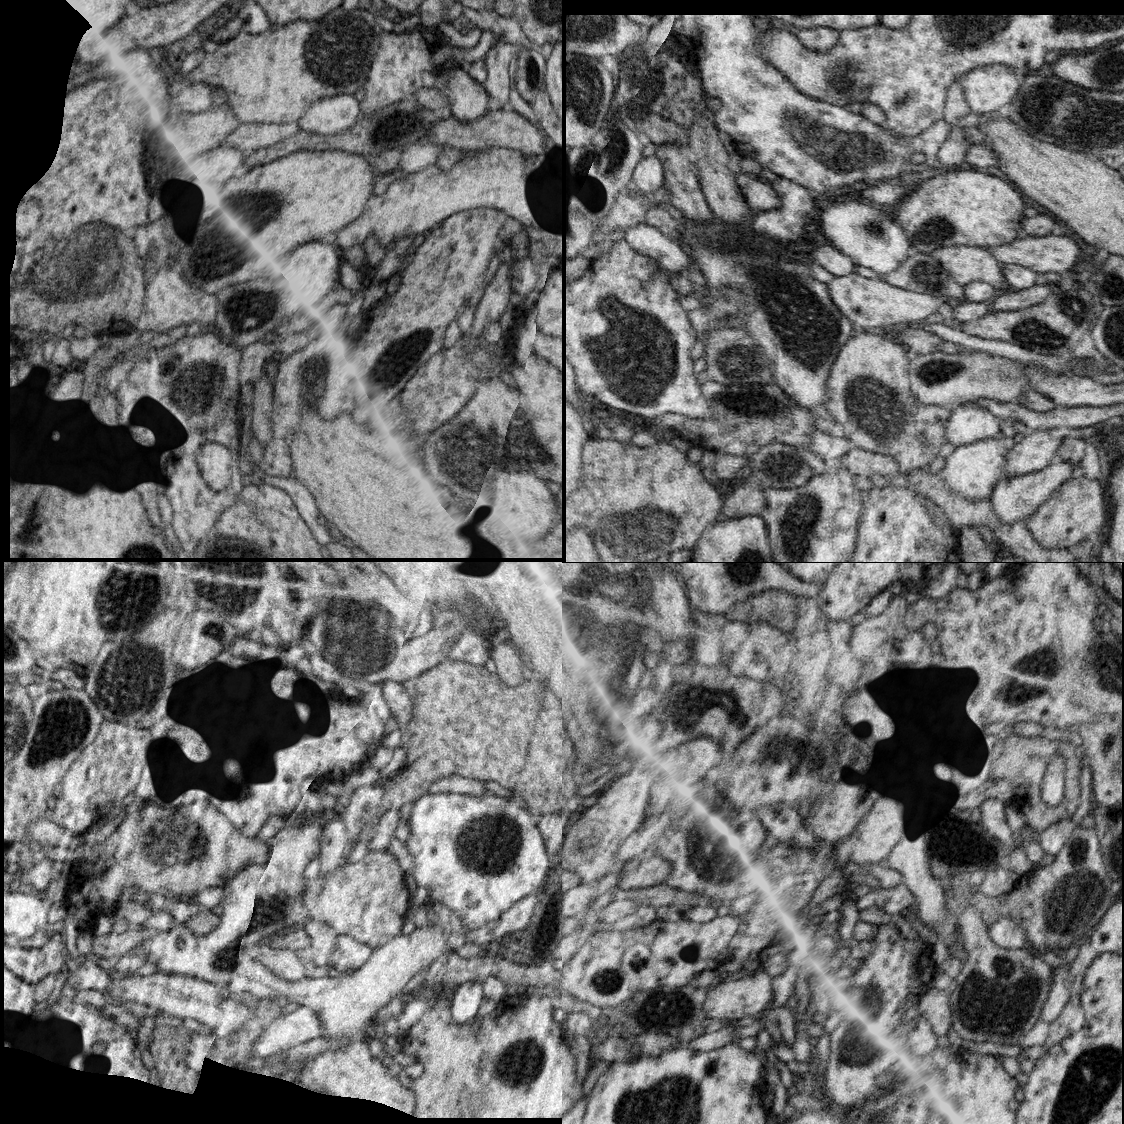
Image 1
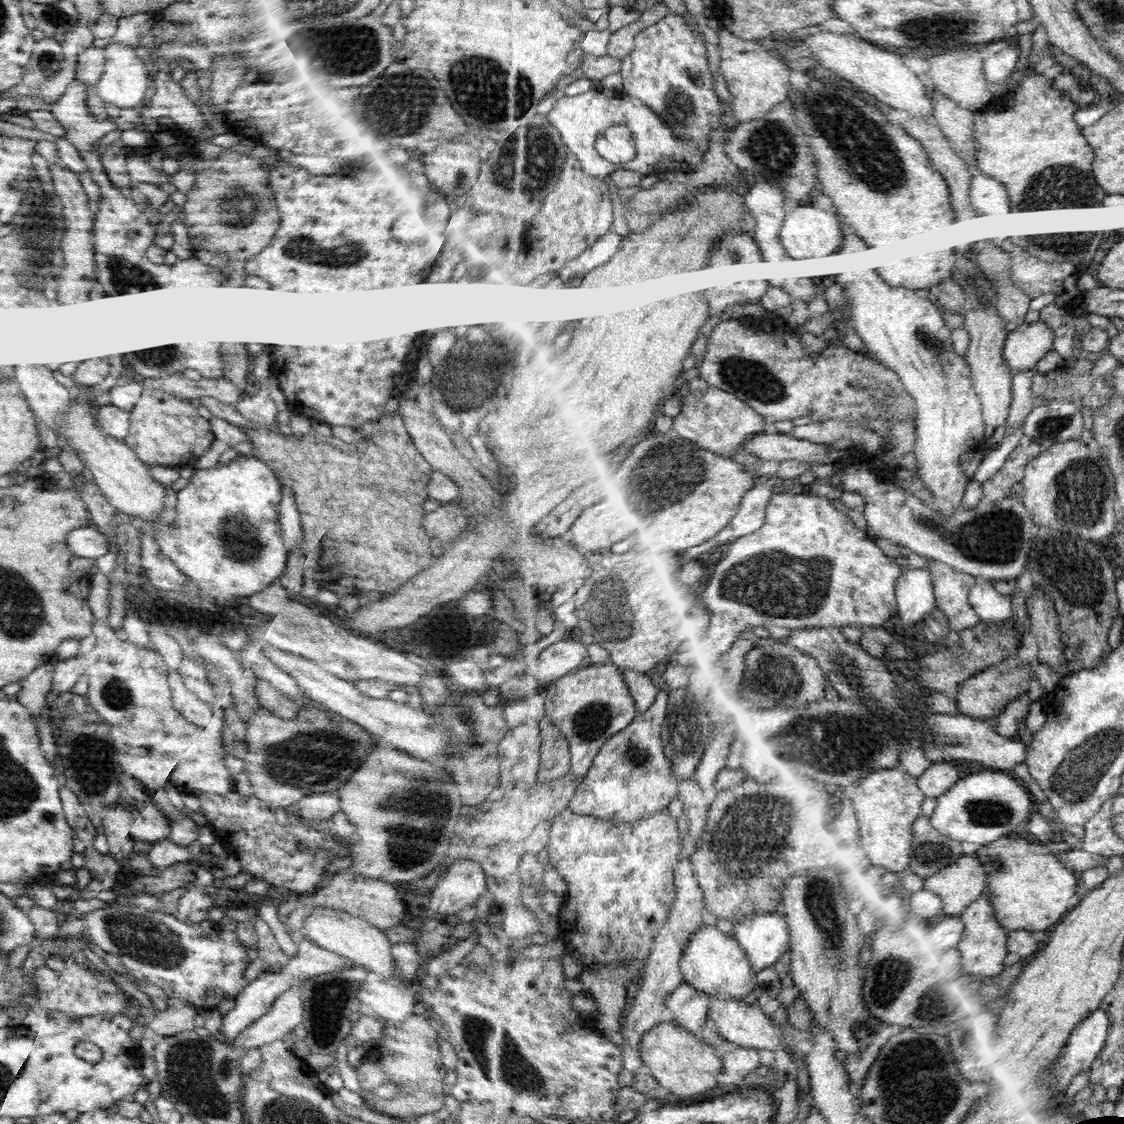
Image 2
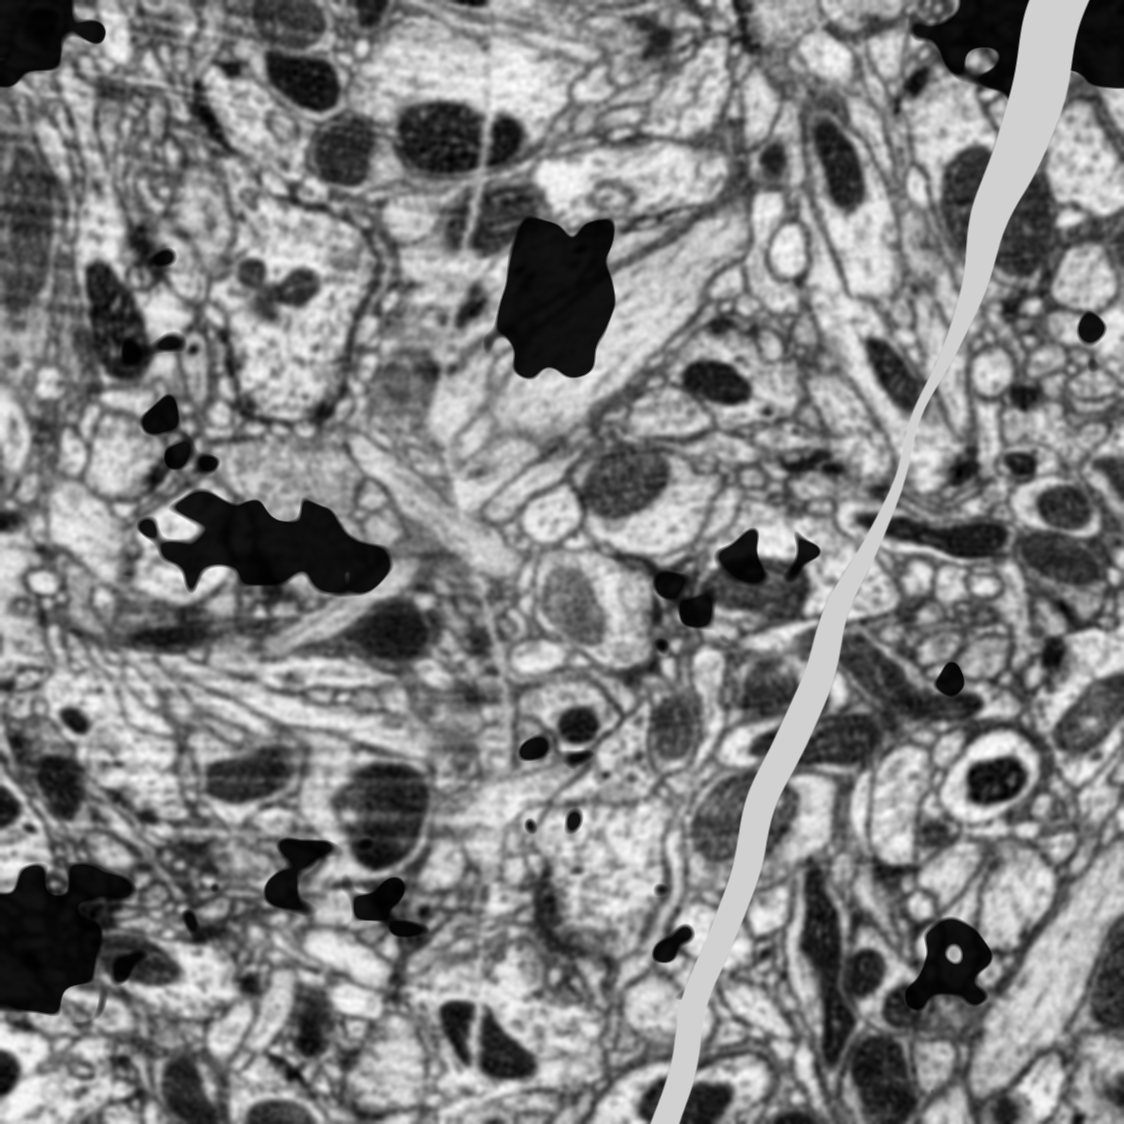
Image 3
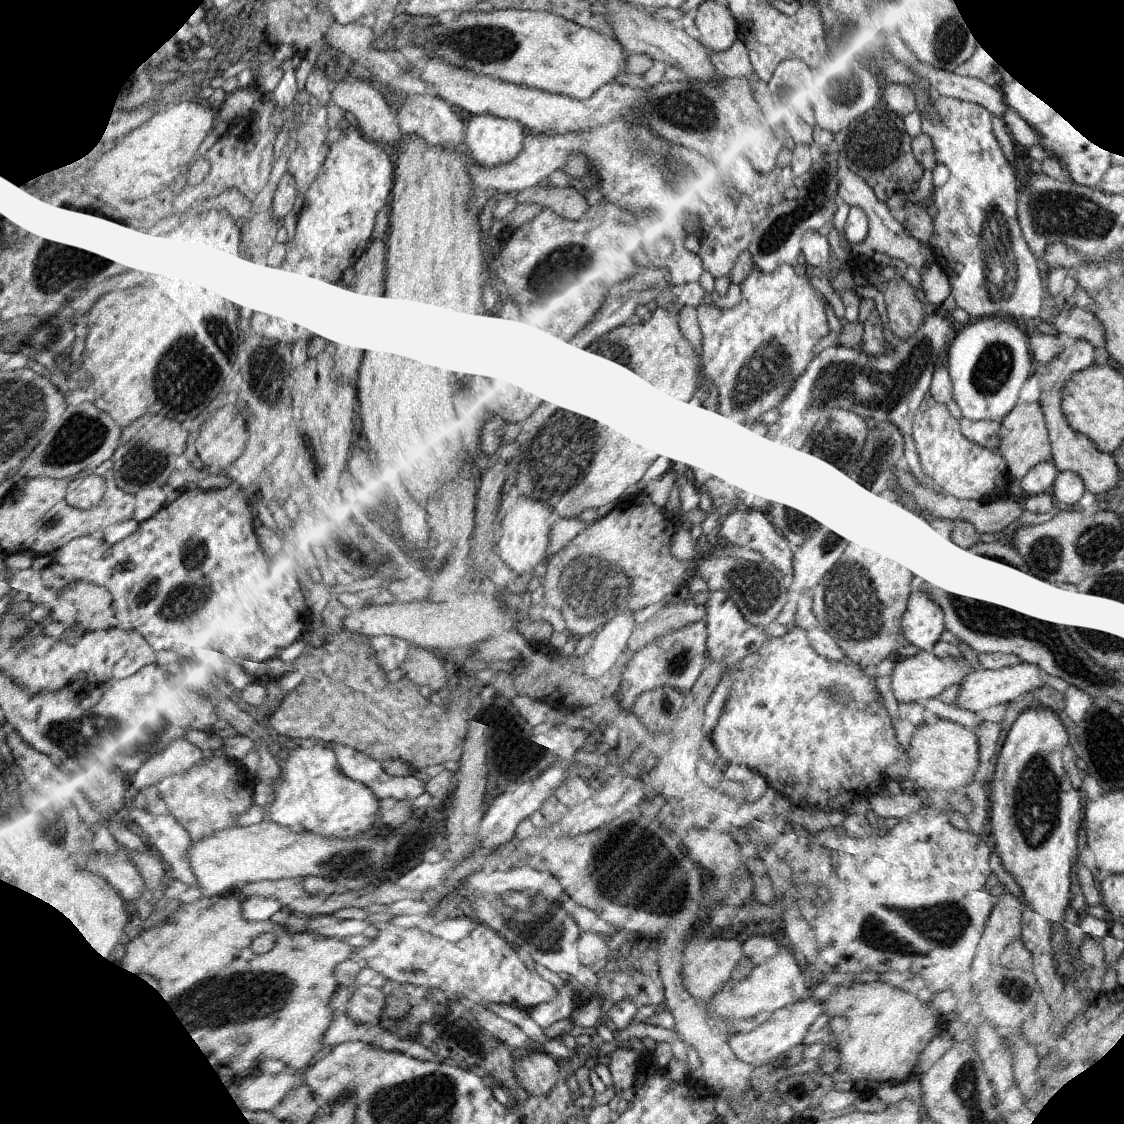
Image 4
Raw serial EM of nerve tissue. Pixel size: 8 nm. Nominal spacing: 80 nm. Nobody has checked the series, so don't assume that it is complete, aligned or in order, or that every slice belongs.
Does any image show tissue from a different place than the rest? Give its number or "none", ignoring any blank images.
none

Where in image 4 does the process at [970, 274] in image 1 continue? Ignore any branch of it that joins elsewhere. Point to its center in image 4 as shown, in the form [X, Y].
[1024, 434]

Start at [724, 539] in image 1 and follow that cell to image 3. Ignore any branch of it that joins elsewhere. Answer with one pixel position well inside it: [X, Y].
[577, 712]

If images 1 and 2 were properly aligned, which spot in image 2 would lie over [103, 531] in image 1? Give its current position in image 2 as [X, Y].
[537, 51]

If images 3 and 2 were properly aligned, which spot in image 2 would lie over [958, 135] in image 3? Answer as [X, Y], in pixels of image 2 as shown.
[1048, 148]

